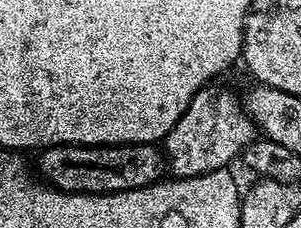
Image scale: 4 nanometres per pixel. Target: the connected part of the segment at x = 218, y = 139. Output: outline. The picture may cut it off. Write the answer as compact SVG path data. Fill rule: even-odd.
M203 88L188 104L184 116L176 120L172 132L164 139L164 153L168 170L174 178L204 176L213 170L225 170L234 157L242 156L256 139L256 127L246 107L234 94L226 90Z

